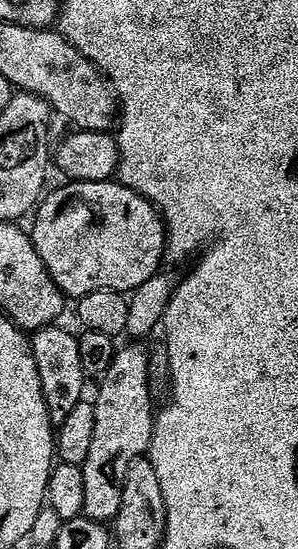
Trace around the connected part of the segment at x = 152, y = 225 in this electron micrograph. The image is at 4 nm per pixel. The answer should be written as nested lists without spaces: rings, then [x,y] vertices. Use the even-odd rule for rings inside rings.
[[[68,182],[51,191],[35,209],[32,245],[42,258],[51,283],[65,297],[95,292],[131,294],[161,271],[166,225],[145,196],[119,182]]]

